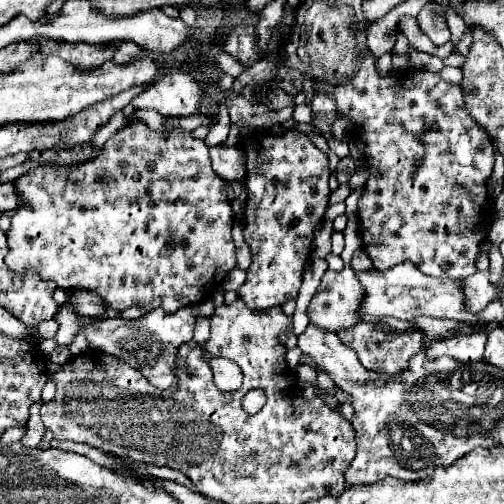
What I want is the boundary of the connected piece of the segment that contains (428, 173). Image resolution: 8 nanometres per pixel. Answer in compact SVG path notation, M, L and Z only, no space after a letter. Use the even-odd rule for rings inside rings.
M366 51L360 69L354 73L354 77L348 83L342 83L342 85L314 83L314 93L332 95L336 99L338 117L348 117L354 123L356 137L358 137L358 141L364 143L364 161L372 163L370 165L370 177L368 177L368 181L364 185L364 193L362 193L362 197L358 201L358 219L360 219L360 237L362 237L364 249L370 255L374 267L384 271L384 269L392 269L394 265L398 265L402 261L412 261L412 263L416 263L416 267L422 273L432 275L432 277L464 279L464 277L476 273L476 265L474 263L476 263L476 257L480 253L480 245L486 239L490 223L494 221L492 197L490 197L490 191L488 191L488 179L490 179L492 167L494 167L494 147L492 147L492 141L488 139L486 131L482 127L476 127L476 121L464 109L464 99L462 99L460 85L446 83L444 79L440 79L438 73L412 69L412 67L400 69L400 71L392 71L388 75L380 75L378 69L374 67L374 55L370 51Z

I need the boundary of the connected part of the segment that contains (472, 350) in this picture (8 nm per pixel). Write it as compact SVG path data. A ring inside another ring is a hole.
M456 333L456 359L460 361L482 361L486 345L486 333Z

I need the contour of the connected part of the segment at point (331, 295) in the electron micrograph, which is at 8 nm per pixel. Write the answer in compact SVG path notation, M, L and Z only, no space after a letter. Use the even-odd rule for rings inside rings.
M349 261L344 266L344 269L340 273L336 271L326 271L324 273L324 285L314 293L310 305L308 305L308 317L310 317L310 323L314 327L320 327L324 331L332 331L332 333L338 333L342 329L350 329L354 327L356 323L360 323L360 303L364 299L364 287L360 285L360 281L356 279L354 275L354 269L350 267Z

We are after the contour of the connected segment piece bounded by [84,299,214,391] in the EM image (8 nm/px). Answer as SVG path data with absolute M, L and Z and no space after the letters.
M206 299L202 303L196 303L196 305L188 305L188 307L182 307L178 309L176 313L166 313L164 309L154 309L150 313L146 313L144 317L140 319L134 319L134 321L124 321L124 319L106 319L102 323L90 323L86 329L84 329L84 335L86 339L90 341L90 347L94 351L102 351L102 353L108 353L108 355L114 355L114 357L120 357L124 363L136 367L154 387L158 389L176 389L178 387L178 379L176 379L176 351L182 343L188 343L192 341L192 335L194 335L194 325L198 319L210 319L214 315L214 301L212 299Z

